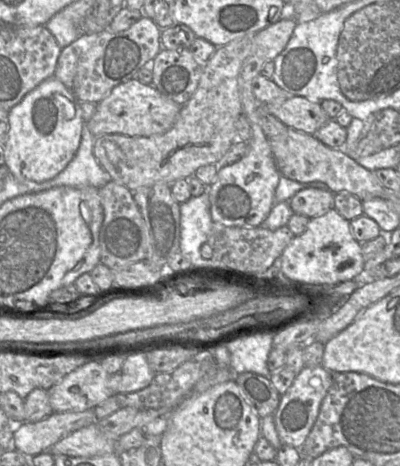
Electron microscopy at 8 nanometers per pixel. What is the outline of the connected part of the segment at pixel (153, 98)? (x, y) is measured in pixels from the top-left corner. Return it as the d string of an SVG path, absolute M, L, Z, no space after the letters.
M136 78L114 87L107 97L97 103L96 112L85 123L94 137L121 134L130 137L149 137L163 134L174 125L181 106L161 94L152 84L145 85Z

